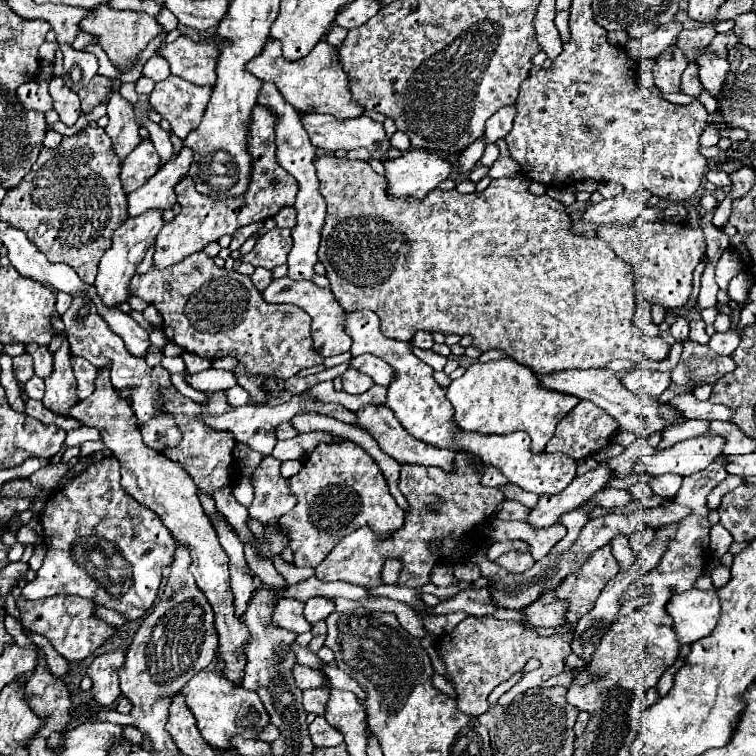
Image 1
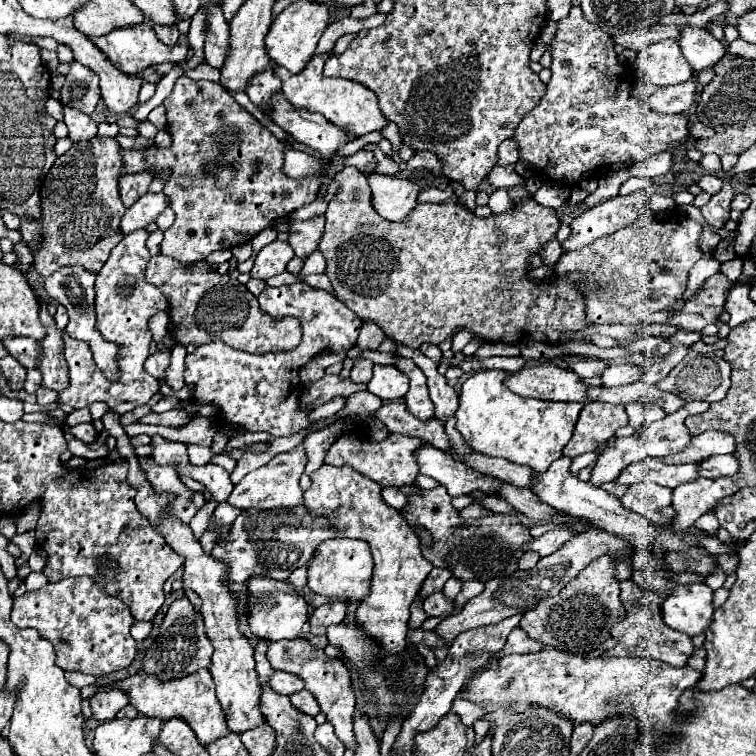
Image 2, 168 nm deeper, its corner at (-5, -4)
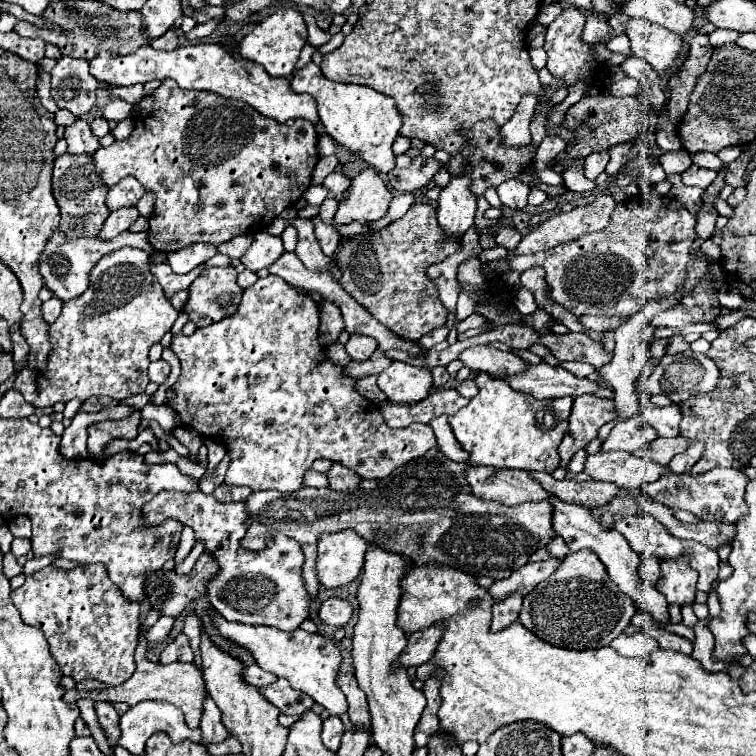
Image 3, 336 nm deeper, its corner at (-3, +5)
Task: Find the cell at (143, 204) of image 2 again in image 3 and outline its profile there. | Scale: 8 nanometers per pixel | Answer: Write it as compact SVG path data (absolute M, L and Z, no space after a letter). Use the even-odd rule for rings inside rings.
M124 207L124 209L116 209L110 213L110 217L104 221L104 227L100 229L98 239L112 239L118 233L126 231L134 221L138 219L138 209L136 207Z

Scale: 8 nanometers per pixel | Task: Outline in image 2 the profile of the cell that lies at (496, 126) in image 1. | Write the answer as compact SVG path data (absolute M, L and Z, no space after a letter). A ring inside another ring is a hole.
M508 164L508 166L494 166L490 172L488 172L488 182L494 186L494 188L510 188L510 186L516 186L522 182L522 178L516 174L514 170L516 164Z

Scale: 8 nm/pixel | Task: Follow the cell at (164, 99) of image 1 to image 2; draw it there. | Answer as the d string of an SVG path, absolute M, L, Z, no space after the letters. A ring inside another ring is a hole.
M180 76L174 90L164 100L164 106L172 146L122 150L122 174L142 172L146 168L154 172L172 168L164 194L170 198L170 206L176 212L176 222L164 232L162 254L178 260L182 266L200 262L210 252L234 248L252 240L272 220L286 218L294 210L316 200L318 184L314 180L296 182L284 176L282 142L222 90L220 84ZM214 158L222 158L228 164L236 162L238 174L224 190L216 188L214 178L202 170L204 164Z

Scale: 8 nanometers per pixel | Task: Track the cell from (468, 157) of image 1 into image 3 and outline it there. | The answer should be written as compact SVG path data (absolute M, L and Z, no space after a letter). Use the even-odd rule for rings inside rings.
M404 193L404 195L394 195L392 197L392 201L390 201L390 211L382 217L382 219L378 219L378 221L374 221L374 223L370 223L368 227L370 229L384 229L384 227L388 227L394 219L398 219L398 217L402 217L408 209L410 209L410 205L414 203L414 195L408 195L408 193Z

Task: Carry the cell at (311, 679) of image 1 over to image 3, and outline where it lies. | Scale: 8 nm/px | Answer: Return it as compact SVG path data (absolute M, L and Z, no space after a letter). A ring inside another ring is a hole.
M254 663L254 665L244 667L244 671L242 671L242 679L246 679L246 683L248 683L248 685L264 687L264 685L274 683L274 681L276 681L276 675L268 673L268 671L262 671L262 669Z

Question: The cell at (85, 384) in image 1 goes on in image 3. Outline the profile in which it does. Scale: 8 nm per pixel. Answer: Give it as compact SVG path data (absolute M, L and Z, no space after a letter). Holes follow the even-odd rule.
M122 247L122 249L106 255L104 259L100 259L100 263L96 263L96 267L92 267L90 287L88 287L88 291L86 291L84 295L80 295L80 299L68 299L68 301L64 301L62 315L50 325L50 331L48 331L48 333L50 333L50 347L52 347L52 351L48 353L48 367L46 367L44 371L40 371L40 373L38 373L38 379L36 379L38 399L32 401L34 407L38 407L38 409L42 409L42 407L52 407L52 405L58 403L58 401L66 403L66 401L70 401L70 399L74 399L74 397L86 401L88 397L94 397L94 395L96 395L96 397L98 397L98 395L104 395L104 397L110 397L110 399L120 401L120 399L126 399L126 397L130 397L130 395L134 395L134 393L144 393L146 385L150 383L150 379L148 379L148 365L150 365L148 351L150 351L150 347L152 347L154 343L160 343L160 339L164 337L164 333L168 333L170 327L172 327L172 323L178 319L178 311L176 311L176 309L170 305L170 301L166 299L166 295L164 295L158 279L148 271L148 263L150 263L150 257L148 257L148 253L144 253L142 249Z

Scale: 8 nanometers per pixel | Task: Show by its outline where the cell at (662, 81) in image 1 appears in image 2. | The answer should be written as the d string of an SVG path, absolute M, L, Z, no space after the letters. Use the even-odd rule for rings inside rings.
M662 40L644 48L636 58L636 74L642 82L674 86L694 76L676 40Z

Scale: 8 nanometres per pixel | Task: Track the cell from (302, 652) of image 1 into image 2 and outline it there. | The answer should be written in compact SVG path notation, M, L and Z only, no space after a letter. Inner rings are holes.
M294 638L294 640L280 640L280 642L272 642L268 648L268 660L270 664L274 664L276 670L284 670L284 672L292 672L296 676L302 676L306 690L314 694L314 698L318 700L322 712L326 714L328 722L334 726L338 740L344 742L346 748L356 750L356 738L354 738L354 710L356 710L356 700L352 698L352 690L350 690L350 670L346 668L346 664L336 658L330 660L324 650L314 648L308 640L304 638Z

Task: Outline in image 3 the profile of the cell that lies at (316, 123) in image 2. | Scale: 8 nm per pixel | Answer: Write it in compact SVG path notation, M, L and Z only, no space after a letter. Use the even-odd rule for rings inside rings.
M198 43L188 47L178 47L174 51L158 51L150 45L140 47L140 51L134 51L132 55L112 55L110 51L100 51L90 63L90 75L98 79L100 83L108 83L110 87L126 87L134 83L146 83L152 79L174 79L180 89L198 89L198 91L212 91L216 95L228 97L228 99L240 99L254 109L258 109L262 115L276 119L278 123L284 123L288 119L308 119L312 123L318 121L316 103L310 95L294 93L290 89L290 79L276 79L270 77L260 65L256 63L240 63L240 59L232 59L228 55L228 49L216 45L216 43Z

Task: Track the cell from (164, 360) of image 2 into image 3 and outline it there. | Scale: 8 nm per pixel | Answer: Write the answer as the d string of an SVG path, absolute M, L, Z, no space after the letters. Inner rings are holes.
M164 359L154 361L154 363L150 363L150 367L148 367L148 377L150 377L150 381L154 381L154 383L158 383L158 385L166 381L168 373L170 373L170 365L168 365Z

